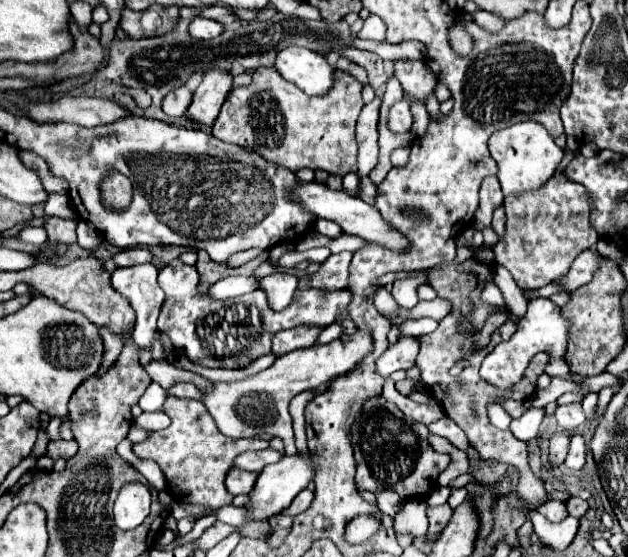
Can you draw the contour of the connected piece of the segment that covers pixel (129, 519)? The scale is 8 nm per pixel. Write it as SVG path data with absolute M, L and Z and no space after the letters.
M140 482L126 484L114 504L114 524L120 530L132 530L142 524L150 512L150 490Z

